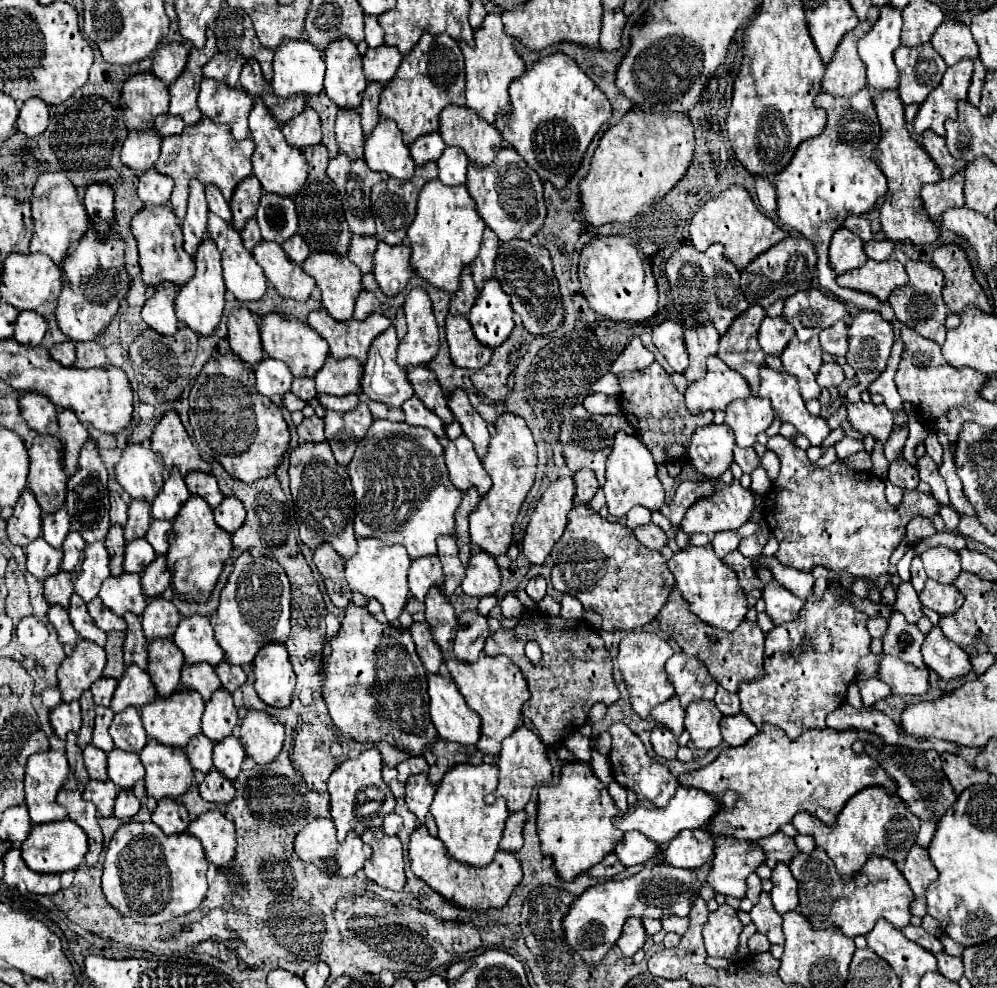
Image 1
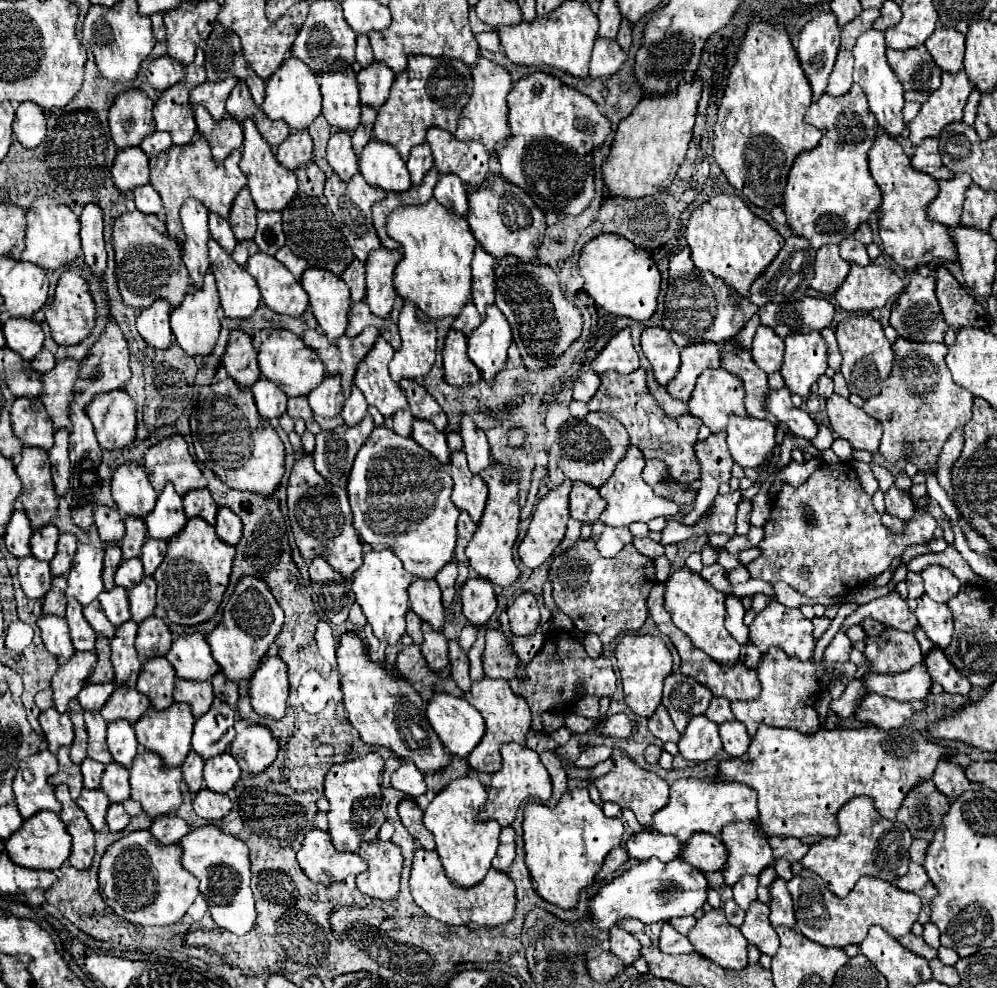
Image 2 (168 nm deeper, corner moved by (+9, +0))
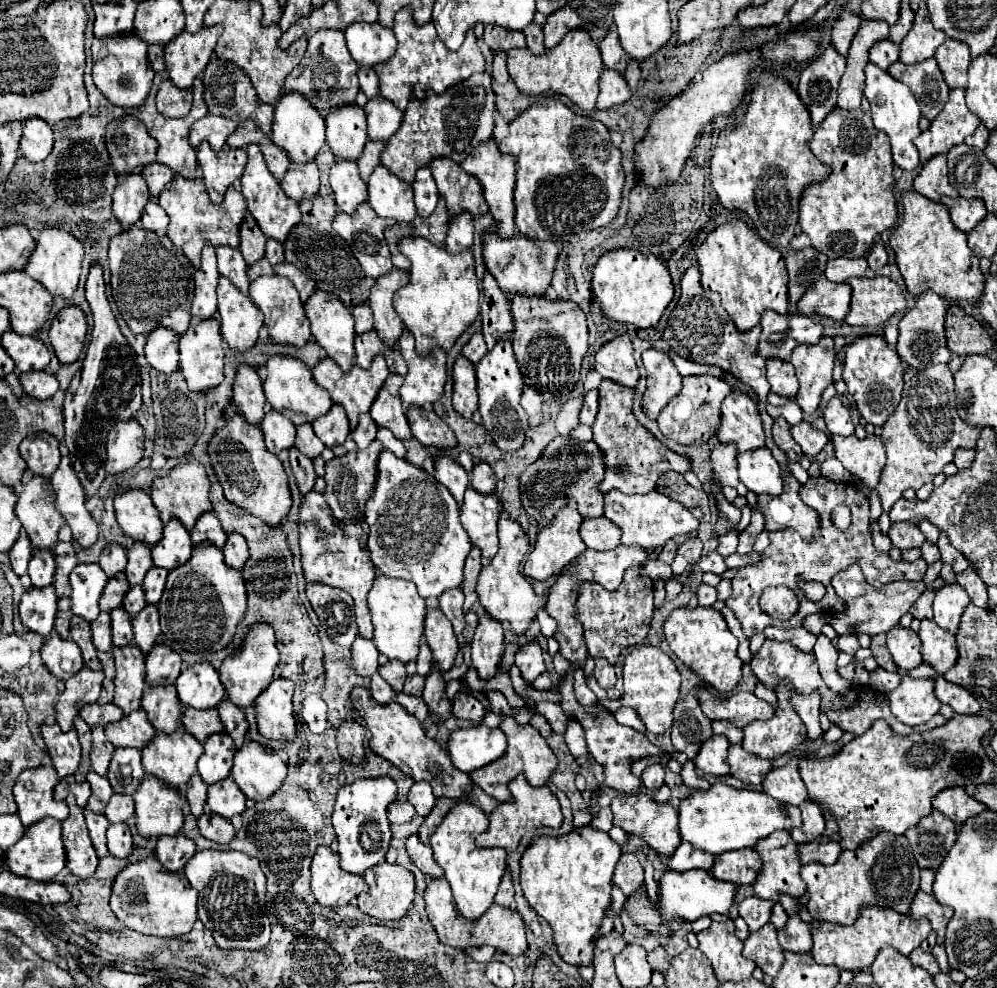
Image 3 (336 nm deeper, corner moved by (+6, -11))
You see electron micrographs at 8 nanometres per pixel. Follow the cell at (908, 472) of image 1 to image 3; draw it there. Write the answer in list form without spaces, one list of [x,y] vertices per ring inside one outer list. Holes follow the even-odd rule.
[[[892,523],[888,537],[898,549],[910,549],[910,547],[920,547],[922,541],[926,539],[924,533],[918,527],[912,527],[912,523]]]

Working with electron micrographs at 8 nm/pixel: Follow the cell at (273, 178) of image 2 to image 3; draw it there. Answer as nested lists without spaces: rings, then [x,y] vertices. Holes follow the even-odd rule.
[[[256,143],[252,147],[248,147],[248,165],[242,173],[240,185],[242,185],[242,195],[248,199],[248,211],[260,225],[262,233],[276,241],[284,241],[288,231],[302,217],[300,205],[294,199],[288,199],[288,195],[284,195],[280,183],[276,183],[276,179],[272,179],[272,175],[268,175],[268,167],[264,167],[264,159],[260,159],[260,147],[256,147]]]

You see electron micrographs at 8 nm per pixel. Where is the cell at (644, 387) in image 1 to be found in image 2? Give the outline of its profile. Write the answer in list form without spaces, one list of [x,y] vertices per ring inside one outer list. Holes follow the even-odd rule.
[[[641,368],[631,374],[619,374],[609,370],[605,374],[599,374],[599,378],[601,378],[601,386],[597,394],[591,398],[591,402],[587,402],[589,410],[607,412],[609,416],[617,418],[627,428],[631,436],[631,444],[643,452],[645,460],[653,460],[653,458],[665,460],[665,464],[671,470],[671,476],[677,482],[693,484],[701,474],[701,466],[697,464],[697,456],[693,450],[701,420],[697,420],[695,416],[681,416],[679,420],[667,418],[665,412],[651,398],[645,384],[645,370]]]

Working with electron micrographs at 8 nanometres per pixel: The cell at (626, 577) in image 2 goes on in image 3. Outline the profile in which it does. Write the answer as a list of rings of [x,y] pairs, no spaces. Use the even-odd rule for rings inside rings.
[[[642,565],[630,567],[626,581],[616,591],[608,591],[600,587],[600,583],[580,585],[576,599],[576,619],[584,627],[584,641],[592,657],[604,657],[610,663],[616,663],[626,647],[644,643],[654,611],[652,589],[654,583],[652,579],[648,579],[648,575],[644,575]]]

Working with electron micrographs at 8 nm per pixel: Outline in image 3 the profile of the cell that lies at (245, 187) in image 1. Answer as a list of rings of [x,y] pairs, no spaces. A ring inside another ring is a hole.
[[[246,215],[244,223],[240,225],[240,251],[248,265],[264,257],[264,245],[266,245],[266,235],[260,231],[260,227],[256,227],[252,215]]]

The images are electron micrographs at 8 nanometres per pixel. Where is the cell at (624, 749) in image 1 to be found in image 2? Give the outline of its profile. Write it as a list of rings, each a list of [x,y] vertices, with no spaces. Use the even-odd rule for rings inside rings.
[[[617,748],[613,750],[611,758],[615,760],[615,768],[609,774],[595,780],[595,786],[601,792],[601,800],[617,802],[621,806],[621,810],[629,808],[643,826],[651,826],[653,814],[659,812],[669,802],[669,784],[663,778],[659,778],[657,774],[639,768],[627,754],[623,754]]]

